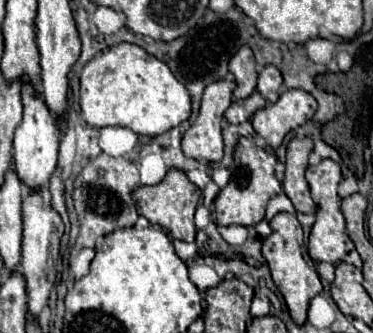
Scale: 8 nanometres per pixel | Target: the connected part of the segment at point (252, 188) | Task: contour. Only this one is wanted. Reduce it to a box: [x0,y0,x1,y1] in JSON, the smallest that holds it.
[213,138,283,226]

